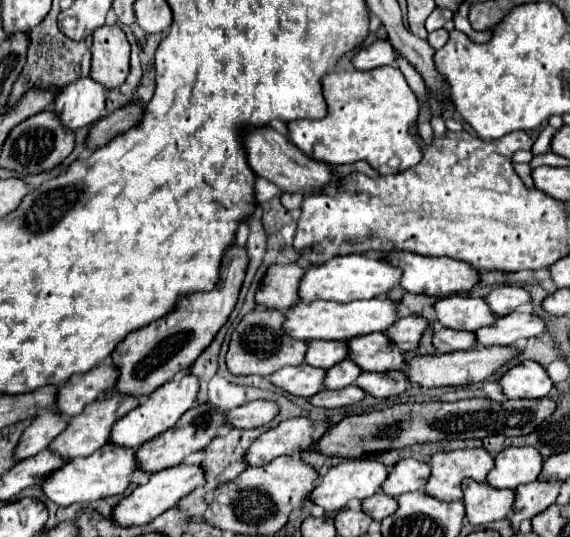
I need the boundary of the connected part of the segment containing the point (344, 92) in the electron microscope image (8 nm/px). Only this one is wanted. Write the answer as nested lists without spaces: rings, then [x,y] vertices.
[[[399,68],[331,72],[323,80],[323,94],[329,104],[329,114],[323,120],[287,124],[291,142],[307,156],[333,166],[367,160],[379,174],[407,170],[423,158],[423,148],[411,134],[411,126],[417,124],[419,102]]]

